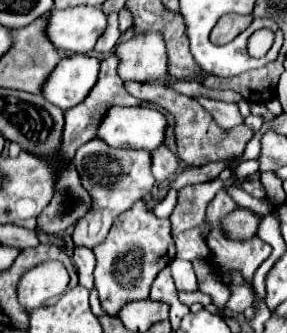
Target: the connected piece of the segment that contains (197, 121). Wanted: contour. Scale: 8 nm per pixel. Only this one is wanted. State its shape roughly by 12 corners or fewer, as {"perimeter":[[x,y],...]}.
{"perimeter":[[126,82],[128,94],[174,116],[186,166],[244,152],[248,124],[222,130],[194,98],[160,82]]}

